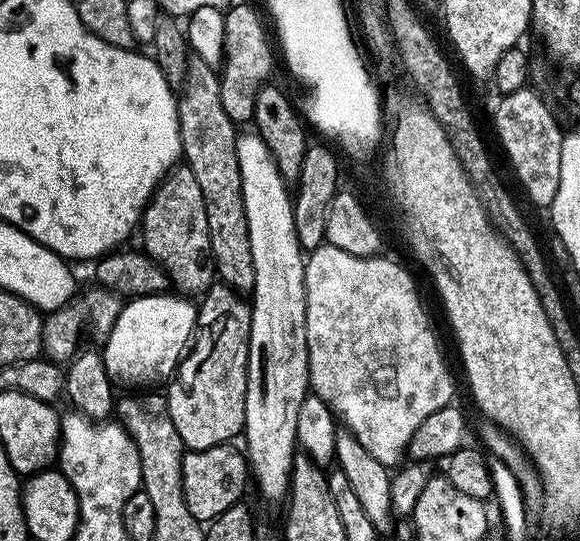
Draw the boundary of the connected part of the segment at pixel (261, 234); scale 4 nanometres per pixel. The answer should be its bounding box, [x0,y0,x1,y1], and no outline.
[236,132,309,503]

